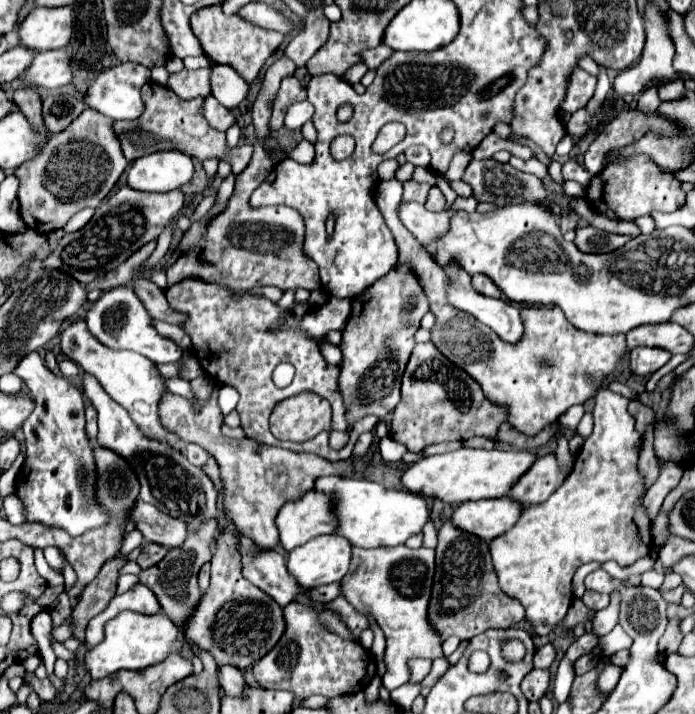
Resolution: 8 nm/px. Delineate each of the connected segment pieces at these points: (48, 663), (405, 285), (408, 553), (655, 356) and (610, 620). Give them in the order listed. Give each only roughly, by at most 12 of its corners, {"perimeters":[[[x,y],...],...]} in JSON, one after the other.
{"perimeters":[[[47,610],[35,616],[31,632],[45,654],[45,670],[51,676],[53,620]],[[399,262],[351,304],[339,344],[347,424],[401,400],[429,312]],[[353,548],[343,596],[387,638],[383,686],[439,658],[435,550]],[[663,348],[631,350],[629,370],[651,376],[665,366],[673,354]],[[617,600],[595,612],[593,632],[605,636],[617,624]]]}

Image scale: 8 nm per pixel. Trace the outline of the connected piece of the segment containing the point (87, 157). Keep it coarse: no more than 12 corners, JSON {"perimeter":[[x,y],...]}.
{"perimeter":[[85,108],[15,176],[41,234],[97,208],[127,160],[113,120]]}

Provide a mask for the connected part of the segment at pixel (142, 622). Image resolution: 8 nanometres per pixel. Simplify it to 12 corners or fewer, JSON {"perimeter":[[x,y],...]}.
{"perimeter":[[127,610],[87,652],[91,680],[143,670],[181,652],[161,612]]}

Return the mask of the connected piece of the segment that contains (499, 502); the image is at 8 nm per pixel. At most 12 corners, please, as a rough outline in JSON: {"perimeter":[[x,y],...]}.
{"perimeter":[[509,496],[459,504],[453,522],[493,540],[515,526],[523,506]]}

